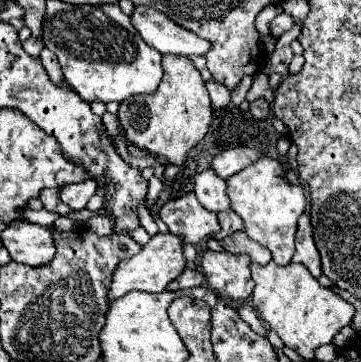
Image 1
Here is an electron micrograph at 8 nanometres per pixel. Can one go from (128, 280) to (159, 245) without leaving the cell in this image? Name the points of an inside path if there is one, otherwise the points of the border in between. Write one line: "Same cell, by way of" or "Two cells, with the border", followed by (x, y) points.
Same cell, by way of (142, 260)

